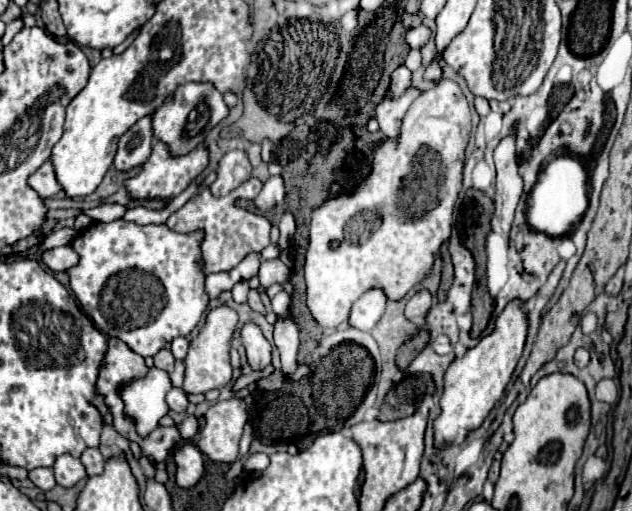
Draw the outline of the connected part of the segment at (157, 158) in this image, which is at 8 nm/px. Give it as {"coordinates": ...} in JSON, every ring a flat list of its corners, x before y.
{"coordinates":[[159,140,153,142,153,152,147,160,147,164,143,164,141,168,141,174,135,176,135,178,129,178,125,182,125,188,129,190,129,194,133,198,175,198,179,196,199,174,201,170,207,166,207,150,205,146,199,146,195,148,195,152,189,152,187,156,181,156,181,158,171,158,169,152,167,152,167,146]]}

